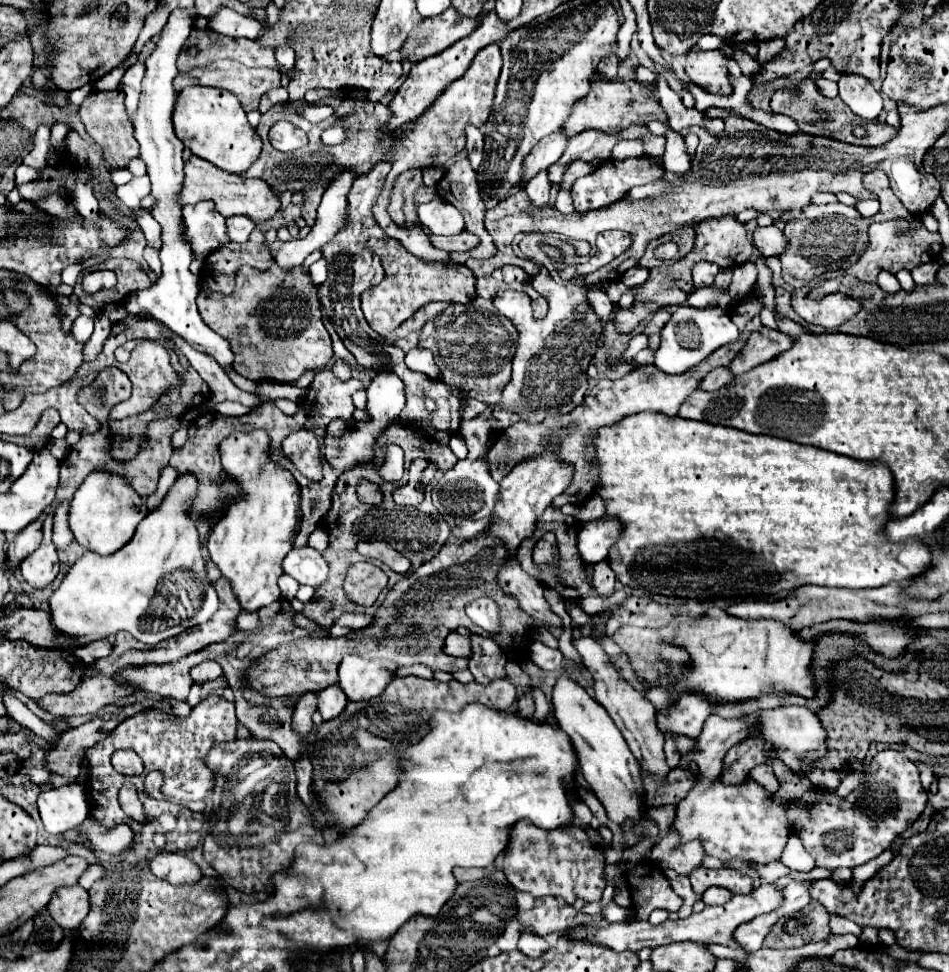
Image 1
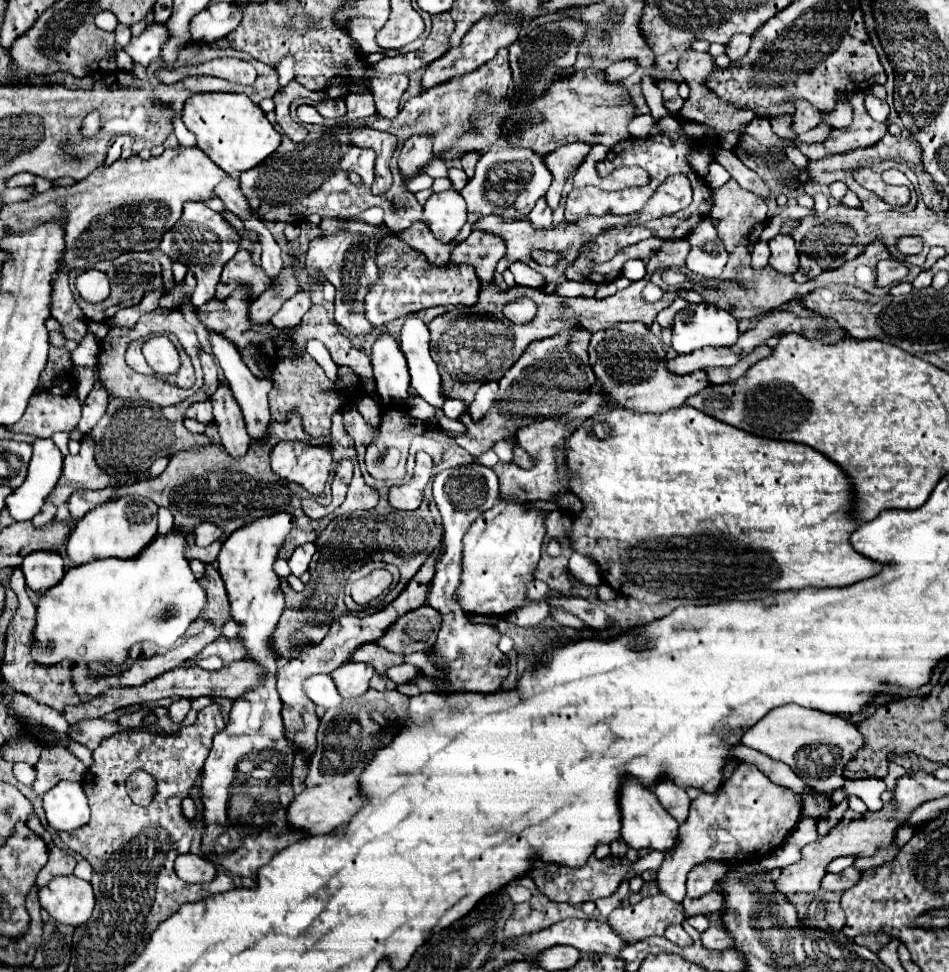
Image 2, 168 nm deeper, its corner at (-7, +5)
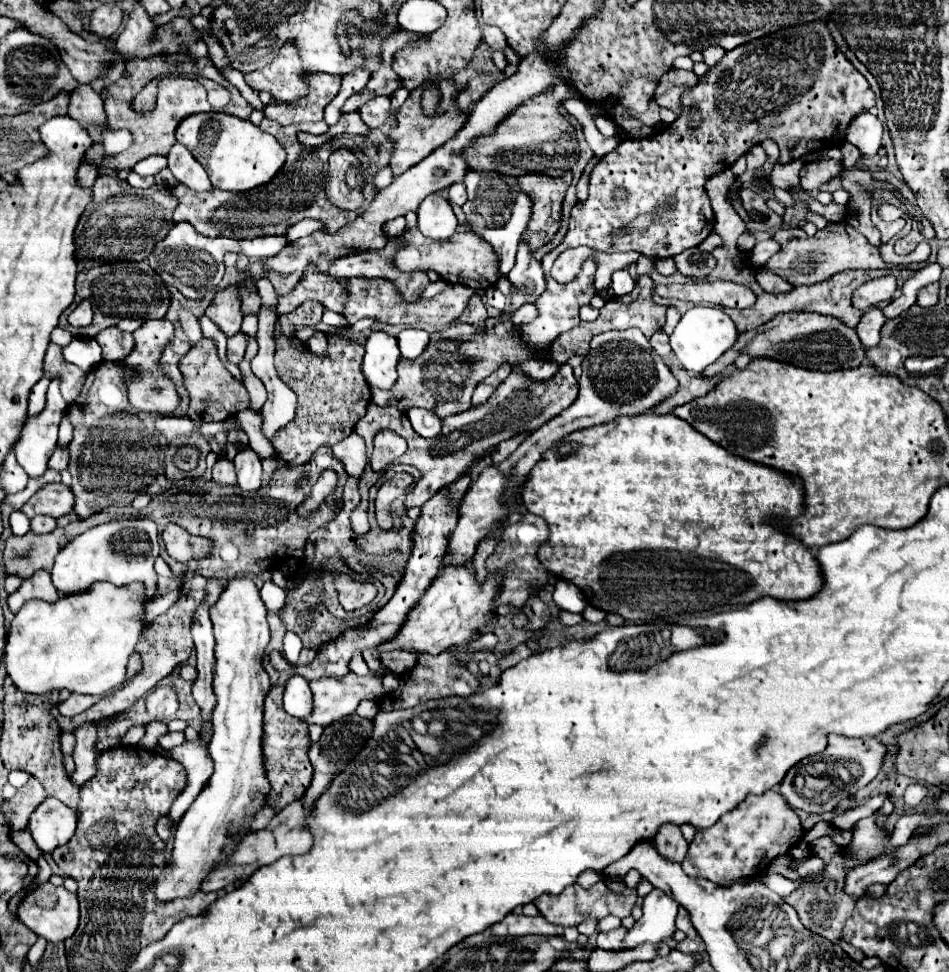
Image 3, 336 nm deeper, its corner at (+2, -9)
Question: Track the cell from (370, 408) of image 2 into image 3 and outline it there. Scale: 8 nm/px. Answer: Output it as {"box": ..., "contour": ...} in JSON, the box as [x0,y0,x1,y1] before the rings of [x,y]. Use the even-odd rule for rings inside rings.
{"box":[331,432,367,476],"contour":[[[351,432],[351,436],[347,436],[345,440],[341,440],[339,444],[331,446],[335,458],[339,458],[345,464],[345,470],[349,476],[361,476],[365,466],[367,466],[367,458],[365,458],[365,440],[357,434]]]}

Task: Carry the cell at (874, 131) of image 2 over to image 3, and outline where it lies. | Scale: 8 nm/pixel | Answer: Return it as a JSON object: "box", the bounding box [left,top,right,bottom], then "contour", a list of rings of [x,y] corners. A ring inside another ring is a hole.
{"box":[801,158,841,190],"contour":[[[817,158],[813,162],[807,162],[801,168],[801,188],[803,190],[815,190],[827,180],[839,176],[841,172],[841,162],[831,160],[831,158]]]}

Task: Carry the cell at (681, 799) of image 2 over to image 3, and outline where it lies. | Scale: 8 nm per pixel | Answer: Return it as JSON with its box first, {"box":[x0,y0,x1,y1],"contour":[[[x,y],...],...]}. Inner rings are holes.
{"box":[655,824,689,862],"contour":[[[663,824],[663,828],[659,830],[659,836],[655,836],[655,846],[663,856],[683,862],[689,844],[683,838],[681,828],[675,828],[675,824]]]}

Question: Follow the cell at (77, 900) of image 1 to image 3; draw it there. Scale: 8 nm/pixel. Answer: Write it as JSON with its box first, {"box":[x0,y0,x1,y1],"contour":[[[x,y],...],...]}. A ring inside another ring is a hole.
{"box":[17,884,80,942],"contour":[[[43,884],[23,898],[17,916],[37,936],[43,936],[49,942],[61,942],[75,934],[79,926],[80,904],[76,893],[65,890],[63,886]],[[49,892],[57,896],[53,908],[39,904],[39,898]]]}

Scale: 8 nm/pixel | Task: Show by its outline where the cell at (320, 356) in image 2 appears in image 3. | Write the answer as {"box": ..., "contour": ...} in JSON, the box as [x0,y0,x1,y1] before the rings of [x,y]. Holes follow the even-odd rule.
{"box":[227,332,249,364],"contour":[[[237,332],[235,336],[229,338],[229,342],[227,342],[227,358],[229,358],[229,362],[239,364],[243,360],[247,342],[249,342],[249,336],[245,332]]]}

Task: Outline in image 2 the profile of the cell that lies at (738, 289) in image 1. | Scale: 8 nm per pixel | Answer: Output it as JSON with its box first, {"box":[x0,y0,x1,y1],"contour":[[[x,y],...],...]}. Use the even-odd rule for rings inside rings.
{"box":[752,242,770,270],"contour":[[[756,242],[754,250],[752,250],[752,266],[754,266],[754,270],[758,270],[758,268],[762,270],[768,264],[768,258],[770,258],[768,244],[766,242]]]}

